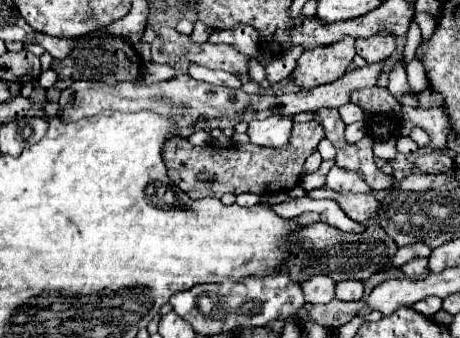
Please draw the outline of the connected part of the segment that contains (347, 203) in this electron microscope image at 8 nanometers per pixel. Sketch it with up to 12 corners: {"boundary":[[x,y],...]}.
{"boundary":[[366,193],[336,195],[334,201],[354,221],[374,217],[378,201]]}

